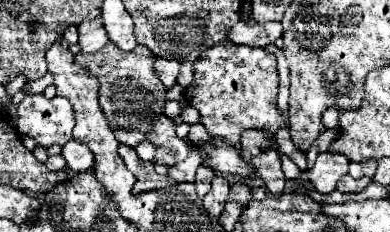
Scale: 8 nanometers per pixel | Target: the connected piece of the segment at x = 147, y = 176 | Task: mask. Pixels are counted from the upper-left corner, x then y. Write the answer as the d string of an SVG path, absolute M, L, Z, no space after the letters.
M120 144L118 147L118 153L128 171L132 175L136 175L136 185L134 185L134 193L142 193L142 191L154 191L154 189L164 189L164 187L174 187L178 185L176 181L170 181L168 175L158 175L154 171L154 165L148 163L148 161L142 161L138 155L136 155L136 149L132 147L126 147L126 145Z

